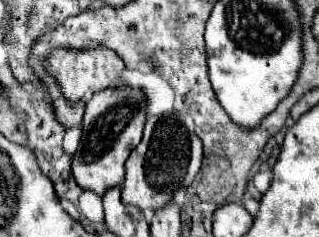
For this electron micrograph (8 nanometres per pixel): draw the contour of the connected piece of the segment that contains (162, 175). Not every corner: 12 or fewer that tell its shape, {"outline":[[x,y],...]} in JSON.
{"outline":[[176,117],[146,121],[122,203],[154,213],[192,185],[204,151]]}

